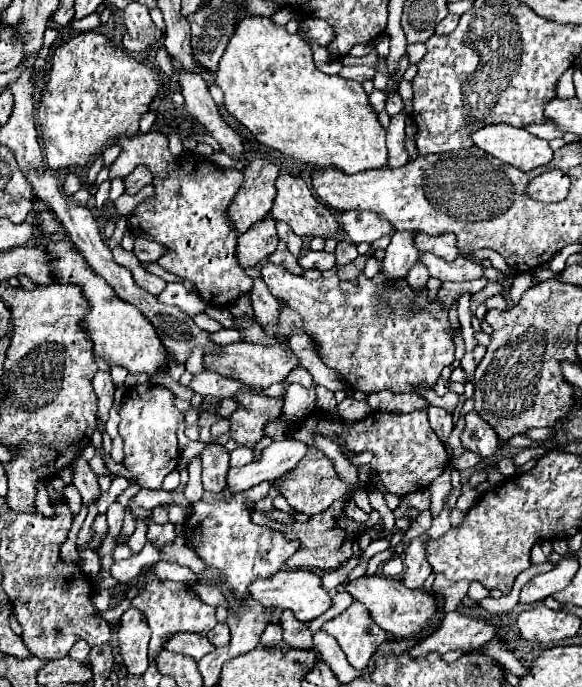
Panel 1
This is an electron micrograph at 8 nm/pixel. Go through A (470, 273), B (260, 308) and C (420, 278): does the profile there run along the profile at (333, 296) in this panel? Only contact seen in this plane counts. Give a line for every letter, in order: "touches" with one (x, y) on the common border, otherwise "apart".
A: touches (451, 281)
B: touches (269, 291)
C: touches (412, 290)

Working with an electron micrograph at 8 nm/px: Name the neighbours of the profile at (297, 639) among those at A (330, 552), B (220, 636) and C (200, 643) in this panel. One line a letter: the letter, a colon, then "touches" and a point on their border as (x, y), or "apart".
A: apart
B: apart
C: apart

